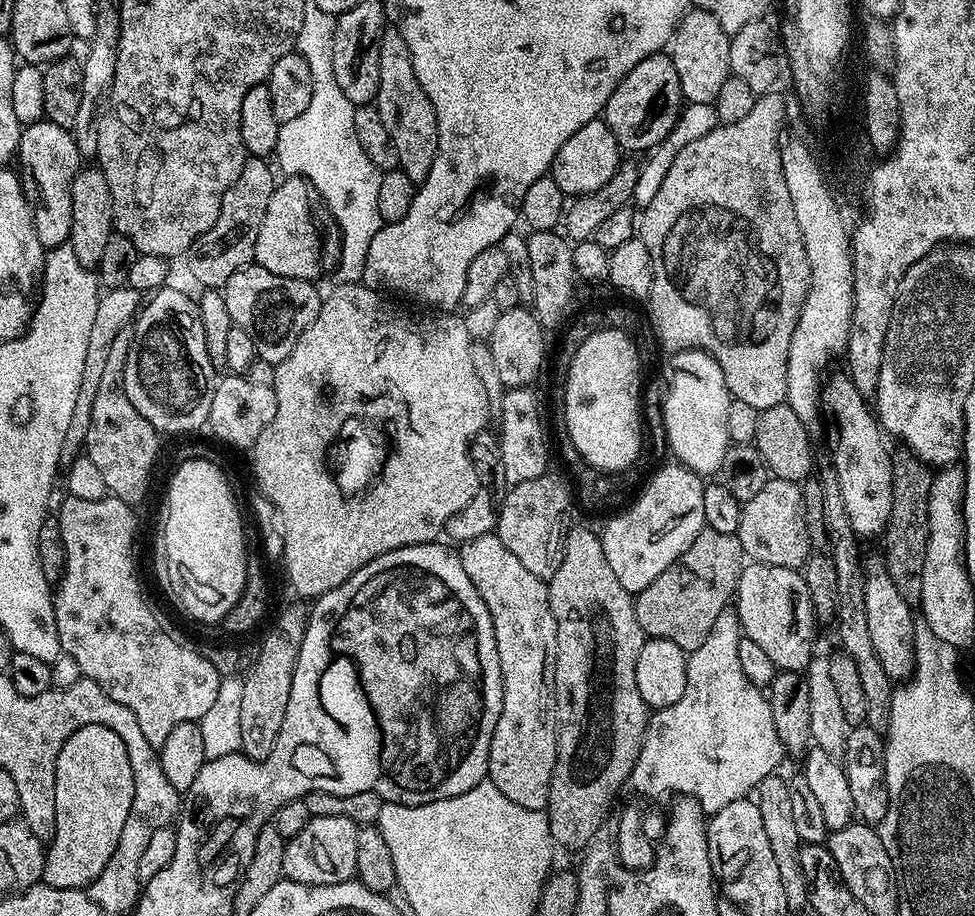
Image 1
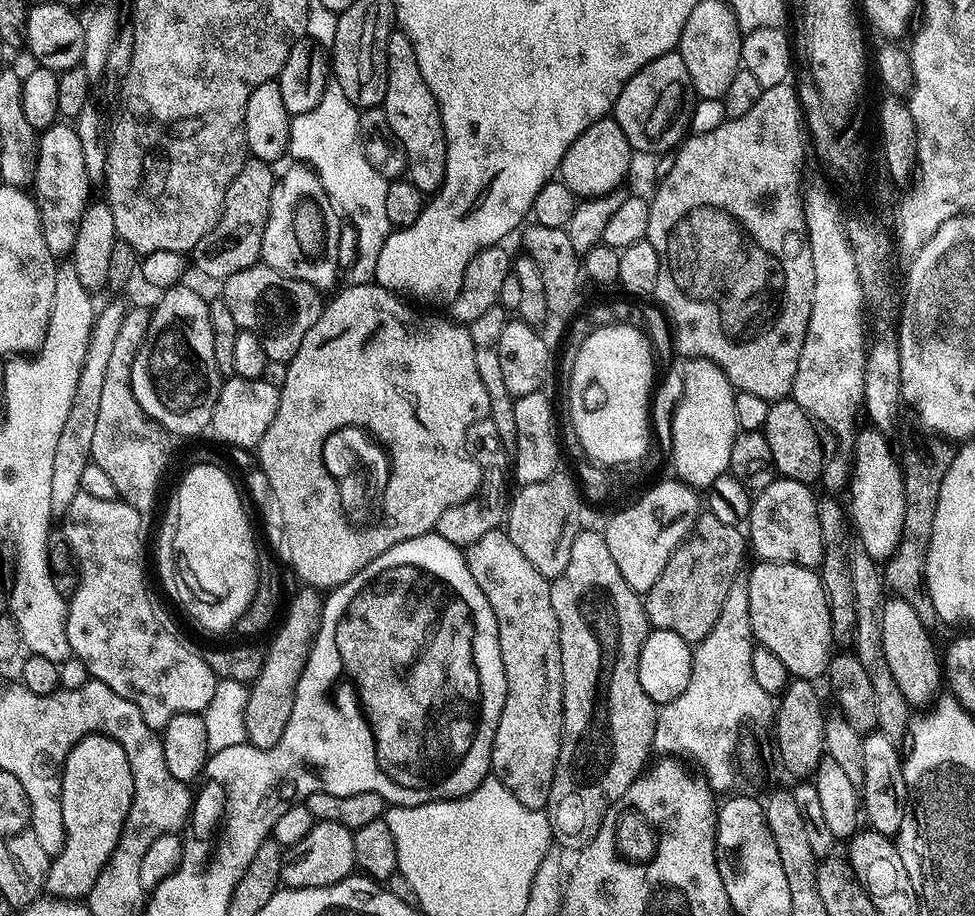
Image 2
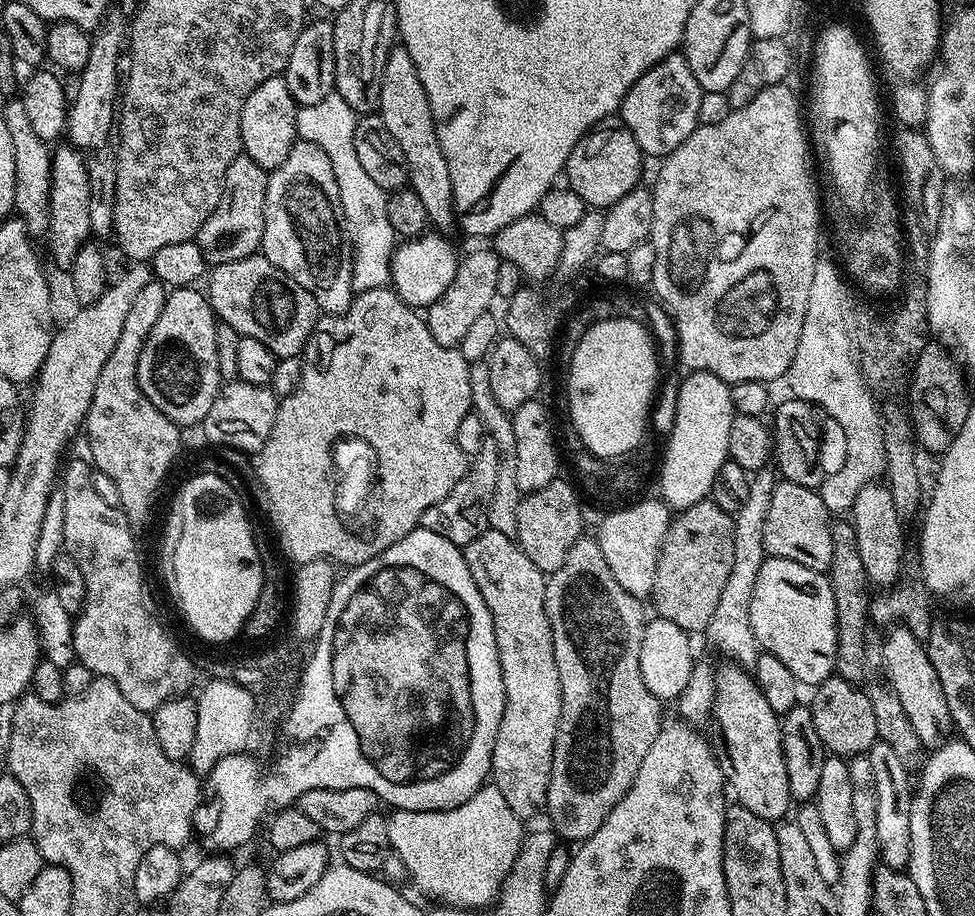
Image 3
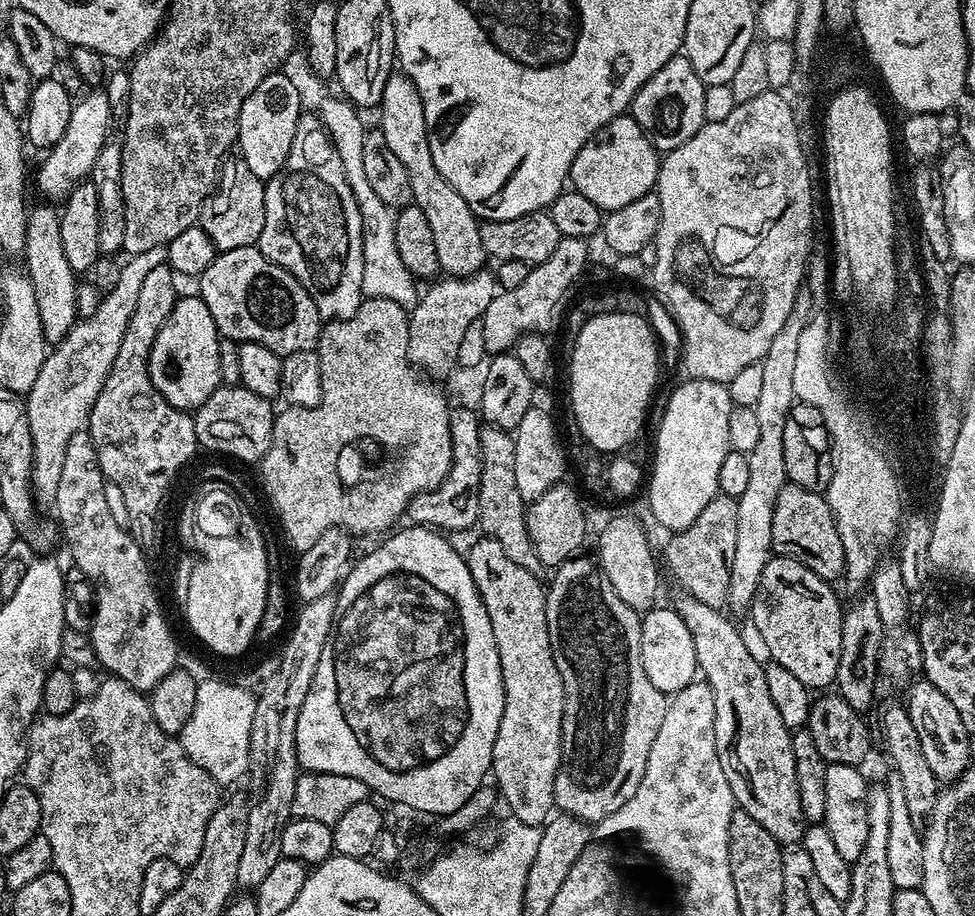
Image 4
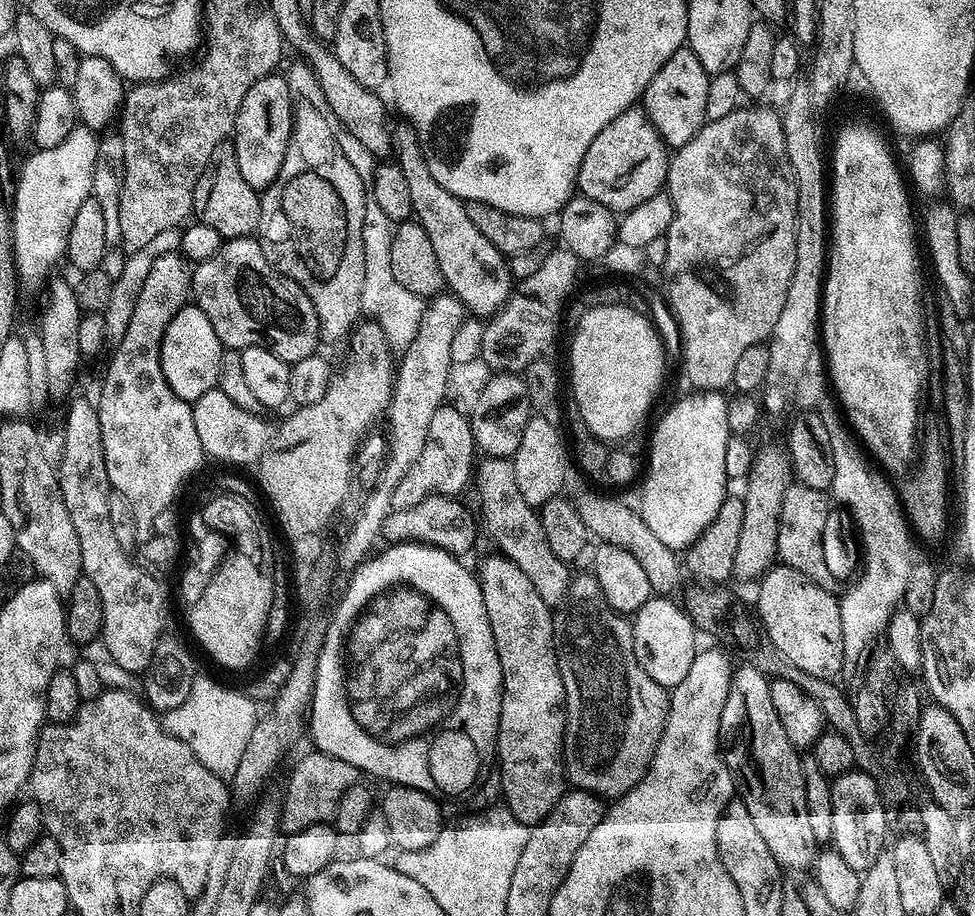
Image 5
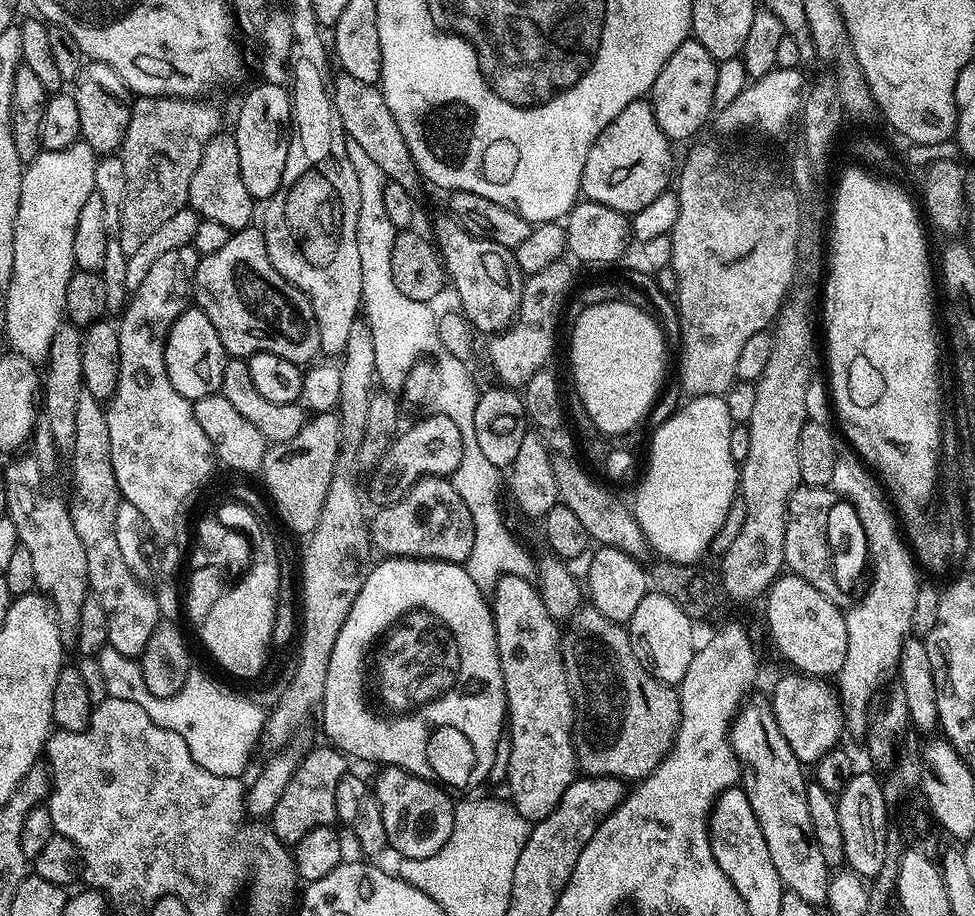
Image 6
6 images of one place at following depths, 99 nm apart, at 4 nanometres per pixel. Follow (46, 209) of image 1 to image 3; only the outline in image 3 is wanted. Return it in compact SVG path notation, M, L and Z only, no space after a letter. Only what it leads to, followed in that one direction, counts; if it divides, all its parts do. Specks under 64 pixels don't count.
M65 146L52 153L52 181L50 182L50 226L46 233L48 252L62 270L68 270L82 250L89 243L90 230L90 178L88 161L81 149Z

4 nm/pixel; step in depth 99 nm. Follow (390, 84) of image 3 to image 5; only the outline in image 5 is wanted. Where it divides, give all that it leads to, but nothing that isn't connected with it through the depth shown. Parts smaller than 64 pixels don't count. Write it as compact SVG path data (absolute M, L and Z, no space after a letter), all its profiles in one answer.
M401 122L393 127L392 152L394 163L402 170L410 190L413 217L422 230L426 230L434 246L434 254L438 254L438 266L442 270L447 291L460 299L473 317L495 316L514 291L507 259L496 249L494 242L488 241L478 226L470 222L468 204L461 197L450 194L450 190L446 190L446 186L439 184L434 174L430 174L430 166L426 166L422 146L411 124Z

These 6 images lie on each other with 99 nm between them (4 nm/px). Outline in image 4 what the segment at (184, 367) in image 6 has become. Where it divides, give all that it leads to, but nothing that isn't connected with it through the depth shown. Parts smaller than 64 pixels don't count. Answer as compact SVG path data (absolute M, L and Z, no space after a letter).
M181 295L174 310L170 310L170 318L166 318L162 330L158 330L148 355L148 377L170 406L198 409L216 388L221 387L218 362L221 339L214 326L214 318L210 318L210 310L206 310L206 302L202 302L200 295Z

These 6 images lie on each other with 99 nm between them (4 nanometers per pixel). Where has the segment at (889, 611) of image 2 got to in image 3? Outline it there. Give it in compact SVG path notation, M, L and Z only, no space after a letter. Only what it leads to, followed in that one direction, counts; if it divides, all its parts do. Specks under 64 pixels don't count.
M892 626L887 632L888 637L882 643L882 655L890 686L898 690L898 698L902 698L902 706L906 709L906 718L910 718L925 749L935 750L953 735L954 725L950 706L946 706L946 694L942 694L942 682L938 682L938 674L934 671L934 662L930 662L925 641L914 638L910 630Z

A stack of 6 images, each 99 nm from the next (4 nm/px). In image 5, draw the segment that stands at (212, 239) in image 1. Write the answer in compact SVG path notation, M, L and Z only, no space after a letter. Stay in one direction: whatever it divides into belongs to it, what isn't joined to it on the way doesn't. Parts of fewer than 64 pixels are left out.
M225 142L216 148L207 170L196 183L194 212L199 223L214 226L224 240L252 236L260 227L260 197L261 193L252 188L250 182L242 178L242 170L238 170L235 143Z

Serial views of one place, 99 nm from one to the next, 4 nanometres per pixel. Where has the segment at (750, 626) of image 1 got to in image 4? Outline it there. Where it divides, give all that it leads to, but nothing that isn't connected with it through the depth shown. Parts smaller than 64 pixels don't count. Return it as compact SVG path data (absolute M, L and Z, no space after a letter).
M773 555L771 560L766 562L766 570L762 570L760 575L760 581L758 582L758 590L754 594L752 599L752 606L750 609L750 623L754 626L758 626L758 630L762 633L762 638L766 642L766 647L770 649L772 660L775 663L786 666L786 670L790 670L790 674L794 674L794 678L798 678L798 682L802 682L810 690L824 690L829 686L835 685L836 671L838 670L838 658L840 657L840 651L842 650L842 628L844 613L842 611L842 605L840 606L840 600L836 597L836 592L831 583L827 580L823 580L818 574L814 574L814 570L810 570L806 566L802 566L802 562L794 562L794 558L786 558L785 556Z

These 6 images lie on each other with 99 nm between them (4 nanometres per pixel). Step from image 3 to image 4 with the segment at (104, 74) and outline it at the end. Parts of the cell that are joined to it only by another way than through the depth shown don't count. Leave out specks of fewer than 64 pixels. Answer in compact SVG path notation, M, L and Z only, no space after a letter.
M92 90L89 92L92 92L89 96L81 95L73 103L70 123L67 124L66 131L62 133L62 138L58 138L54 147L47 149L45 156L48 157L41 162L40 169L34 172L35 183L36 180L40 183L40 188L49 196L45 196L49 201L63 201L73 186L91 177L92 167L98 159L98 150L102 150L102 146L110 139L108 124L111 125L113 119L107 91Z

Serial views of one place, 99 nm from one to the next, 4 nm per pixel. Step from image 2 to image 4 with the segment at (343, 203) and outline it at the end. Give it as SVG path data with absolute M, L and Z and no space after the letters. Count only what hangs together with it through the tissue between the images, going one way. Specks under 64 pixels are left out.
M335 94L324 100L318 107L318 115L332 139L332 145L338 150L338 158L342 158L342 170L346 170L346 182L354 194L354 202L358 204L358 214L362 214L362 290L365 297L390 298L390 302L398 302L405 306L415 305L418 299L417 281L406 270L402 258L398 255L398 245L394 243L394 226L396 212L374 194L366 179L366 165L362 163L362 142L366 124L360 121L361 113L355 104L351 104L343 95Z

